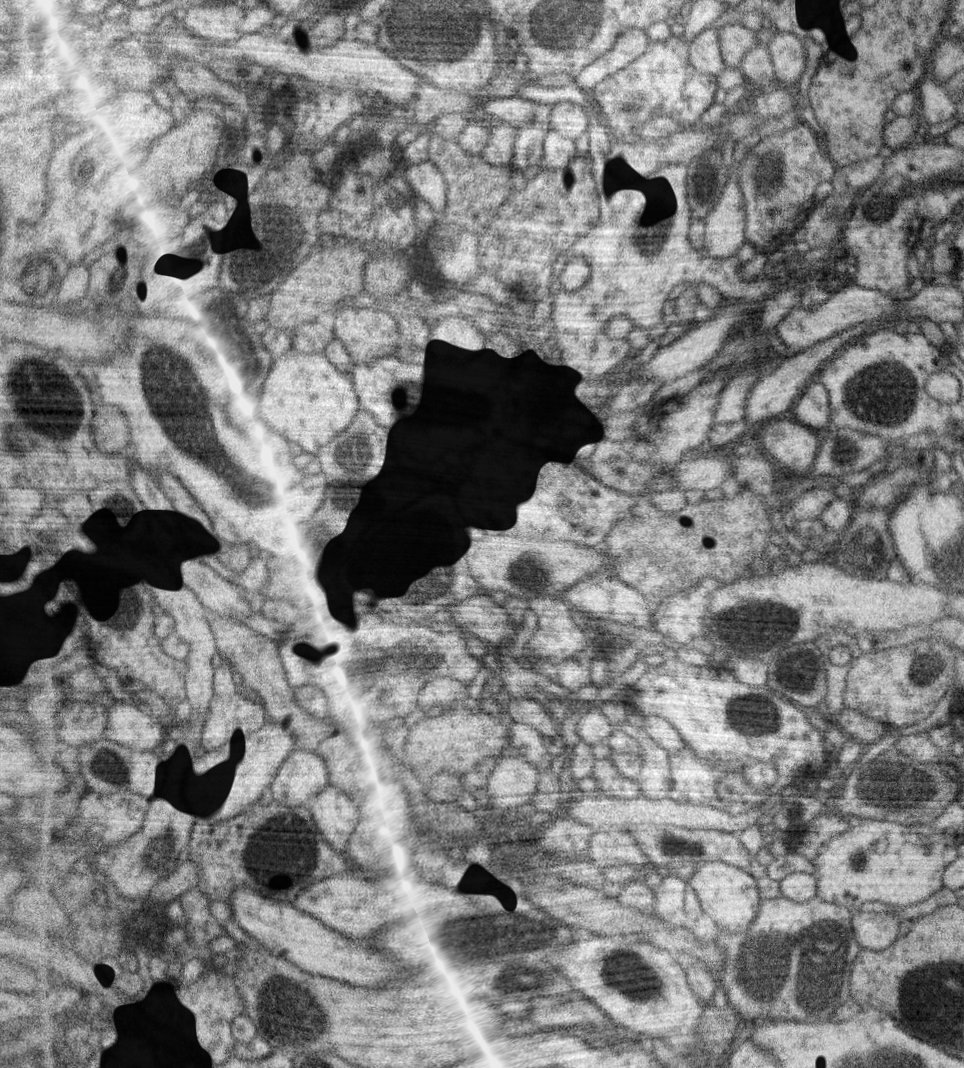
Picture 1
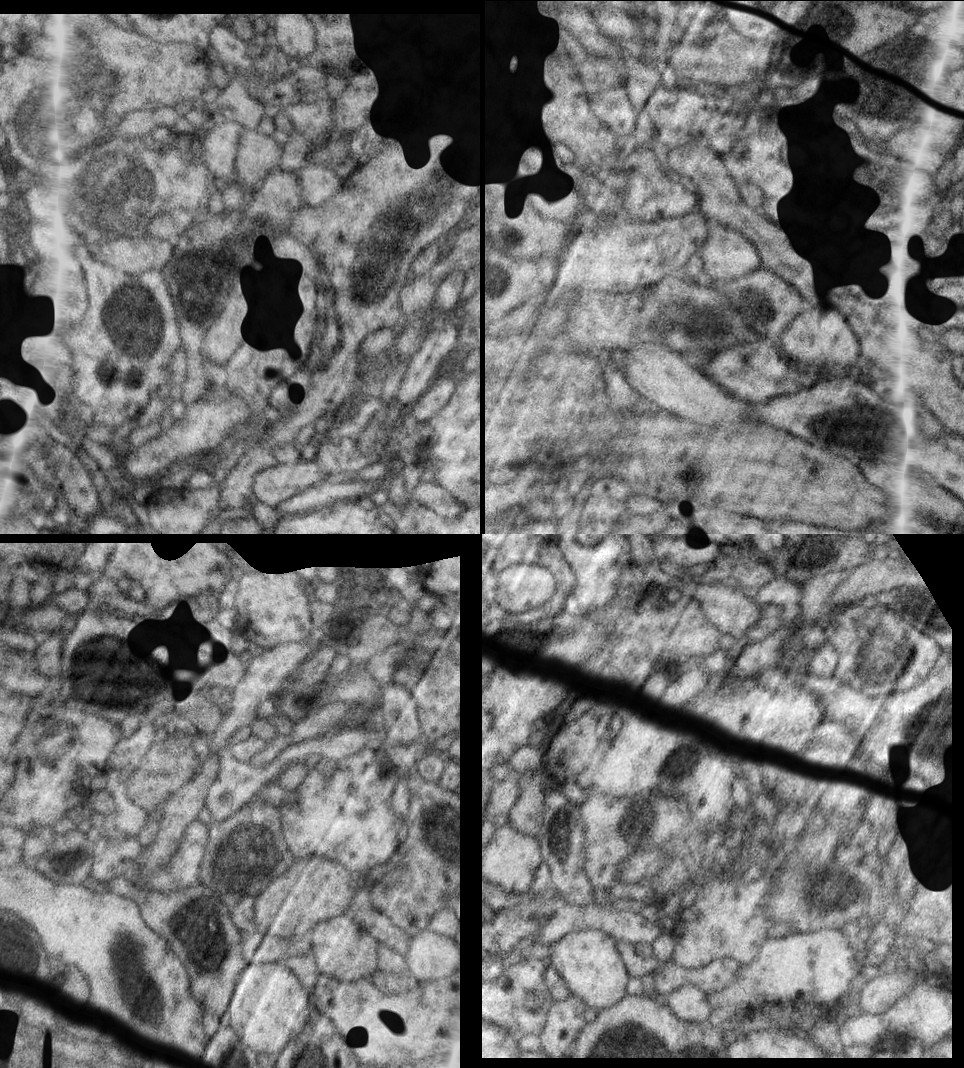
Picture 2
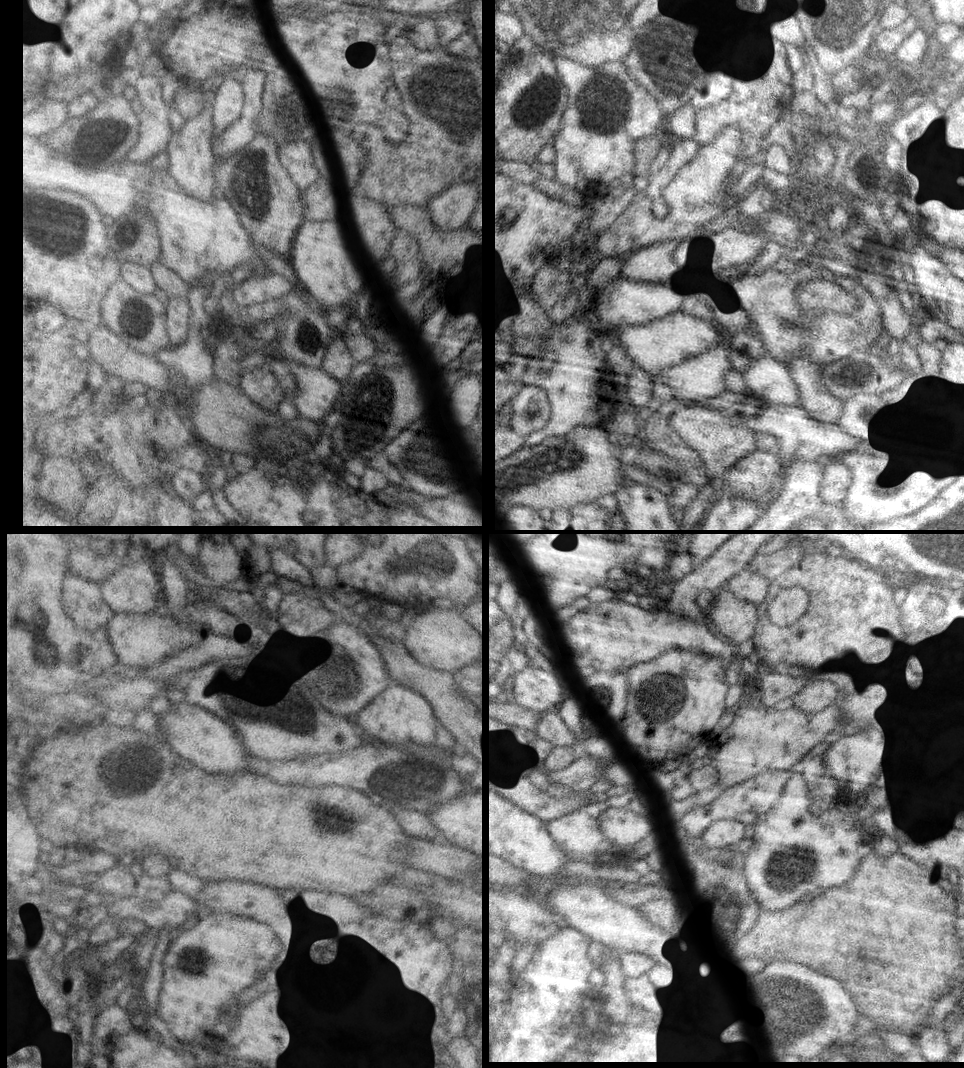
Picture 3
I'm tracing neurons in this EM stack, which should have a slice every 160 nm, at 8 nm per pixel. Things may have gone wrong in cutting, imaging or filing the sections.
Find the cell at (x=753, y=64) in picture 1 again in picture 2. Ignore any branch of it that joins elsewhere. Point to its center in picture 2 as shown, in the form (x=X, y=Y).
(x=205, y=264)

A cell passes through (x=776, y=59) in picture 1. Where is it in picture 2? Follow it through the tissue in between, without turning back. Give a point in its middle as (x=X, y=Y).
(x=321, y=185)

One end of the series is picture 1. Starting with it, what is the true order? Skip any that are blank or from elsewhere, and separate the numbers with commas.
1, 2, 3

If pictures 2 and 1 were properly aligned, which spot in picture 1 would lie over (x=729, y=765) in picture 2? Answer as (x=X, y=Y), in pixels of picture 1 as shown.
(x=806, y=711)

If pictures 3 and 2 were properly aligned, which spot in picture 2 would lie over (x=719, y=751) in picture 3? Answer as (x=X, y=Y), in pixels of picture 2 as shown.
(x=695, y=912)

